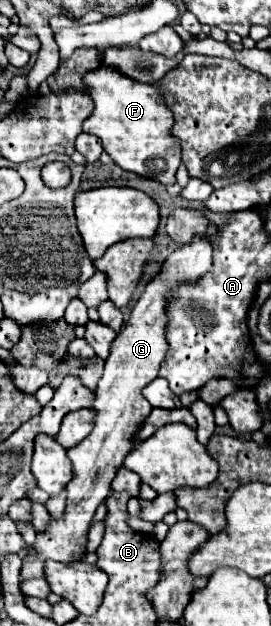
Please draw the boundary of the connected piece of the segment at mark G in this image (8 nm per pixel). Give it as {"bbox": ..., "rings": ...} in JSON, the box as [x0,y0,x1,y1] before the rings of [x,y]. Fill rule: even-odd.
{"bbox":[20,240,214,580],"rings":[[[200,240],[200,242],[194,242],[194,244],[186,244],[186,246],[180,246],[180,248],[176,248],[164,262],[162,262],[162,266],[160,266],[160,272],[146,284],[146,290],[144,290],[144,294],[138,298],[138,302],[136,302],[136,306],[132,308],[132,314],[130,314],[130,320],[126,322],[126,326],[120,330],[120,334],[114,338],[114,342],[112,342],[112,348],[110,348],[110,356],[106,358],[106,364],[104,364],[104,374],[102,374],[102,378],[100,378],[100,382],[98,382],[98,388],[96,388],[96,400],[94,400],[94,410],[98,412],[96,414],[96,420],[94,420],[94,430],[78,444],[78,446],[74,446],[74,448],[70,448],[68,450],[68,454],[70,454],[70,460],[72,460],[72,468],[74,468],[74,478],[68,482],[68,500],[66,500],[66,514],[64,514],[64,518],[60,518],[60,520],[50,520],[50,526],[46,528],[46,532],[40,532],[40,534],[36,534],[36,542],[34,542],[34,548],[36,548],[36,558],[24,558],[22,560],[22,572],[20,572],[20,580],[26,580],[26,578],[40,578],[42,576],[42,568],[44,568],[44,562],[46,560],[58,560],[58,562],[66,562],[66,564],[70,564],[70,562],[74,562],[74,560],[78,560],[82,554],[84,554],[84,544],[86,544],[86,534],[88,534],[88,528],[90,528],[90,520],[92,520],[92,514],[96,512],[96,508],[98,508],[98,504],[102,504],[104,502],[104,498],[106,498],[106,494],[110,494],[110,482],[112,482],[112,478],[114,478],[114,470],[122,464],[122,458],[132,450],[132,446],[130,446],[130,438],[134,438],[134,426],[138,426],[138,422],[142,422],[142,418],[146,418],[146,414],[150,414],[150,410],[152,410],[152,406],[150,406],[150,402],[146,402],[146,398],[142,396],[142,388],[148,384],[148,382],[152,382],[152,378],[154,376],[158,376],[158,368],[160,368],[160,364],[162,364],[162,360],[166,358],[166,352],[168,352],[168,342],[166,342],[166,326],[168,326],[168,316],[166,316],[166,306],[168,306],[168,296],[178,288],[178,286],[196,286],[198,284],[198,280],[212,268],[212,254],[214,254],[214,246],[208,242],[208,240]]]}

